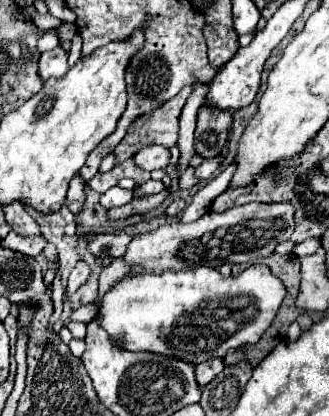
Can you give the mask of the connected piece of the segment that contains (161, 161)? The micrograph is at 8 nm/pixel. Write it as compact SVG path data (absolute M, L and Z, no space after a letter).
M155 143L139 149L137 155L135 155L135 163L137 163L141 169L147 169L147 171L165 169L165 167L169 165L169 159L171 159L169 149L163 147L163 145L155 145Z

